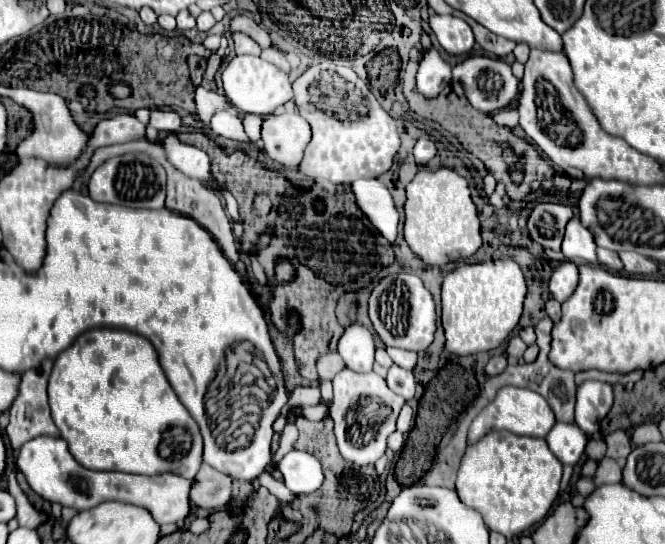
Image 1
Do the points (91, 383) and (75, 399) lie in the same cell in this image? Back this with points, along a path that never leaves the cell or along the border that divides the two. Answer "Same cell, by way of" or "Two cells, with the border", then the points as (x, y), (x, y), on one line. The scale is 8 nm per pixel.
Same cell, by way of (75, 396)

